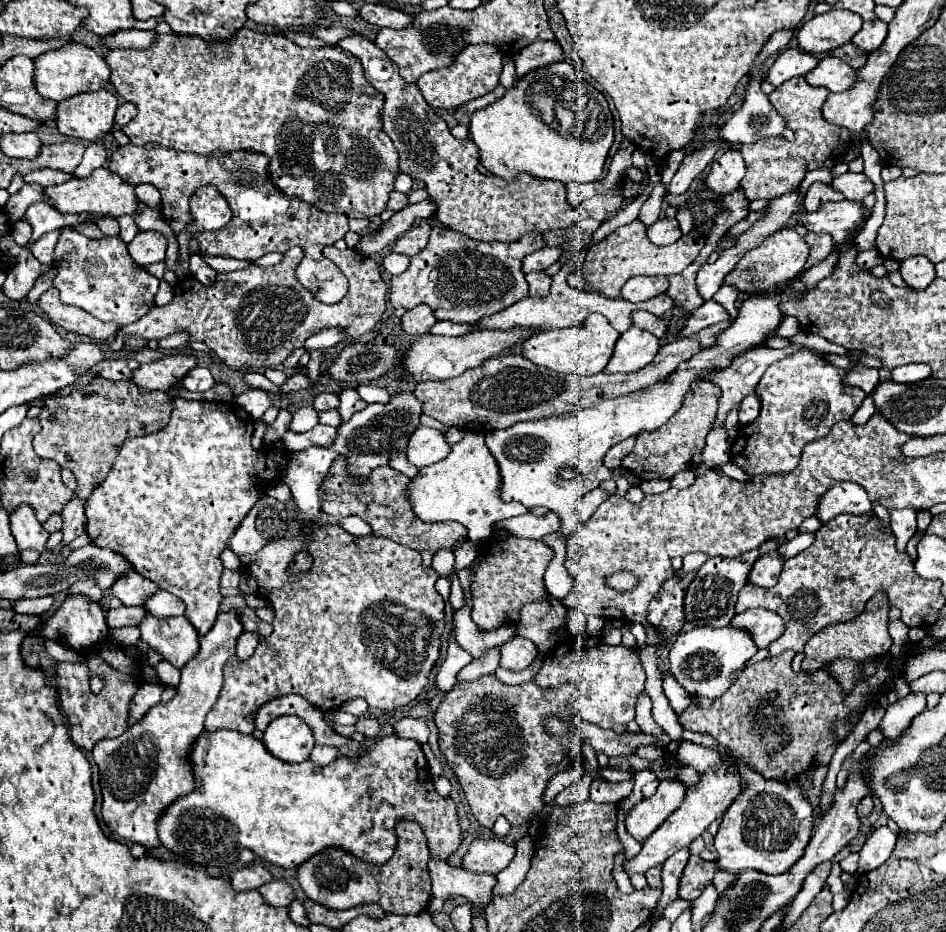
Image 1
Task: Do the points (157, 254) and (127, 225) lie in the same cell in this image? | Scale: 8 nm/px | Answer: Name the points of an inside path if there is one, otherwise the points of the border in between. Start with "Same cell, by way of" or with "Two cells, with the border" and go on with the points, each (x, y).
Two cells, with the border (128, 244), (129, 242), (131, 242), (131, 240), (133, 240), (133, 238), (135, 238), (135, 236), (137, 236), (137, 234), (140, 231)

